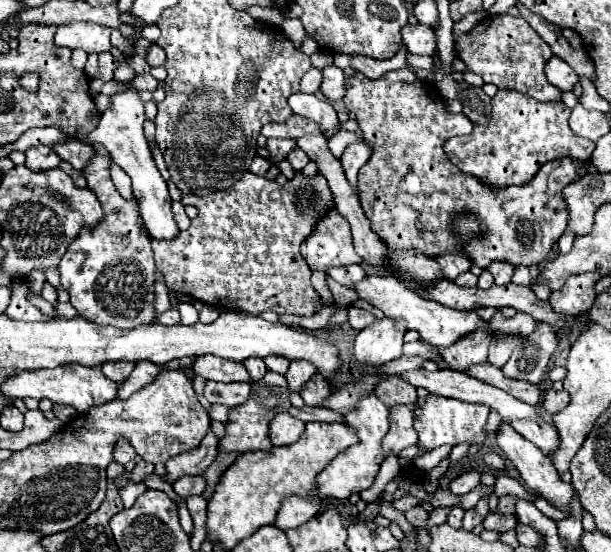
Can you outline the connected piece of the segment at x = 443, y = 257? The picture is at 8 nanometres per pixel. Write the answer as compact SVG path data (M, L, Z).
M462 252L460 254L440 254L440 258L436 258L436 260L444 272L444 278L448 278L448 280L456 280L458 274L468 272L472 266L472 260L468 256L464 256Z

